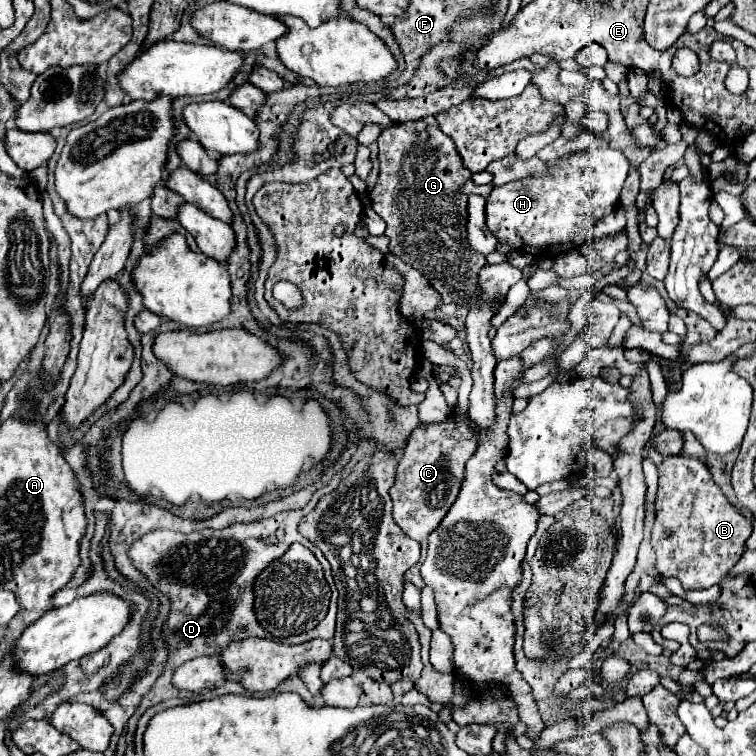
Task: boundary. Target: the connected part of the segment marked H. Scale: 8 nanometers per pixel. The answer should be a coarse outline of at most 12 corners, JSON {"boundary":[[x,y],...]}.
{"boundary":[[586,149],[494,187],[486,227],[554,259],[612,213],[618,149]]}

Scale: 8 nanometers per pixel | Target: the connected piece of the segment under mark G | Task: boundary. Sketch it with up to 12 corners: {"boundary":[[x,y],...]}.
{"boundary":[[436,119],[378,137],[388,249],[444,303],[480,295],[472,177]]}

